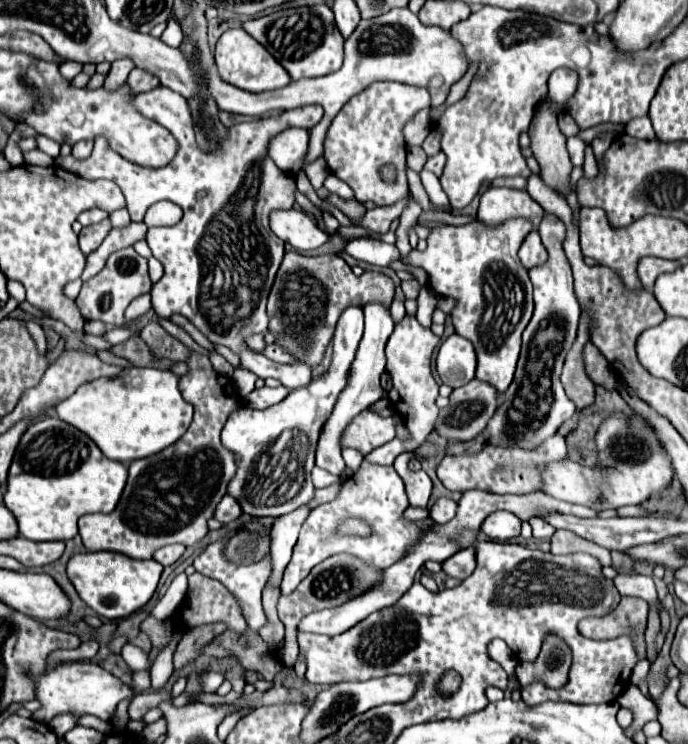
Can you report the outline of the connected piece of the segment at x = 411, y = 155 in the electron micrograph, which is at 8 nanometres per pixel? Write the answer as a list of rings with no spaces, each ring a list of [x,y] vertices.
[[[410,147],[408,149],[408,167],[414,169],[416,173],[420,173],[422,167],[424,167],[424,163],[426,163],[424,149],[422,147]]]

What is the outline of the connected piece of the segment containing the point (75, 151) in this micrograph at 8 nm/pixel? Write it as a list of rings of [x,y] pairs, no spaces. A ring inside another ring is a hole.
[[[78,141],[74,147],[72,147],[72,155],[76,159],[86,159],[90,153],[92,153],[92,145],[94,141]]]

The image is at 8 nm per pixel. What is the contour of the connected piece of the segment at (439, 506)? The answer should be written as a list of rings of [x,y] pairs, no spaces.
[[[442,497],[434,503],[434,507],[430,509],[430,517],[436,523],[448,523],[452,517],[456,515],[456,501],[450,497]]]

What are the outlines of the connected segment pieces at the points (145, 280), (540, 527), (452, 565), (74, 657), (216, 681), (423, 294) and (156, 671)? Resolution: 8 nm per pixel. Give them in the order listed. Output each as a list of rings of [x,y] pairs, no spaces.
[[[124,247],[120,251],[114,251],[108,257],[104,269],[82,285],[82,291],[76,299],[76,305],[78,305],[78,309],[86,321],[98,319],[98,321],[104,321],[106,325],[122,327],[122,325],[126,325],[126,319],[124,319],[126,307],[136,297],[148,293],[150,287],[152,287],[152,283],[148,277],[148,261],[144,257],[140,257],[134,251],[134,247]]]
[[[530,519],[530,525],[534,529],[534,537],[552,537],[554,535],[554,527],[550,527],[548,523],[544,523],[542,519]]]
[[[472,543],[470,547],[458,551],[456,555],[452,555],[450,559],[446,559],[442,563],[442,569],[456,579],[466,579],[474,569],[476,569],[476,545]]]
[[[88,641],[80,643],[80,647],[76,647],[74,651],[54,651],[48,661],[90,661],[98,653],[98,649],[98,641]]]
[[[206,673],[206,675],[202,675],[204,693],[216,693],[216,689],[222,685],[222,681],[224,681],[222,673]]]
[[[428,287],[420,289],[420,295],[418,295],[418,315],[416,315],[420,325],[424,325],[424,327],[432,325],[432,313],[434,313],[438,301],[440,301],[440,297],[432,289],[428,289]]]
[[[170,647],[166,651],[160,651],[154,665],[152,665],[152,671],[150,671],[150,679],[152,679],[152,691],[158,691],[158,689],[164,689],[166,681],[170,679],[172,675],[172,655],[174,655],[174,649],[176,647]]]

